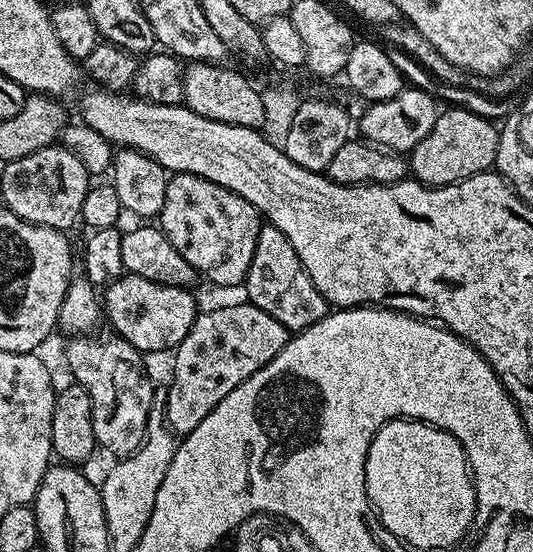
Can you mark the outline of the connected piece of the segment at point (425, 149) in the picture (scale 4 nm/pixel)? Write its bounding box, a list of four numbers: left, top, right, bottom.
[410,110,498,186]

